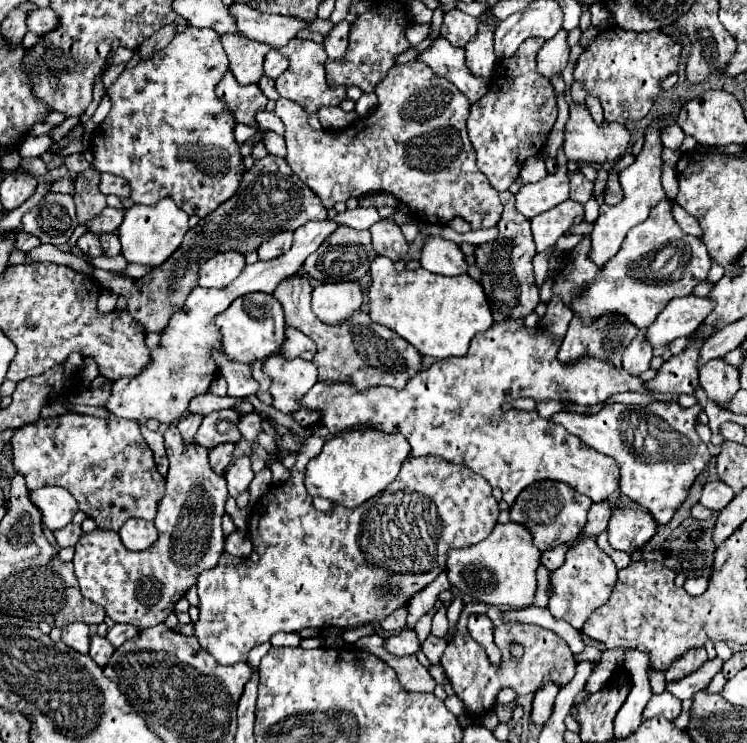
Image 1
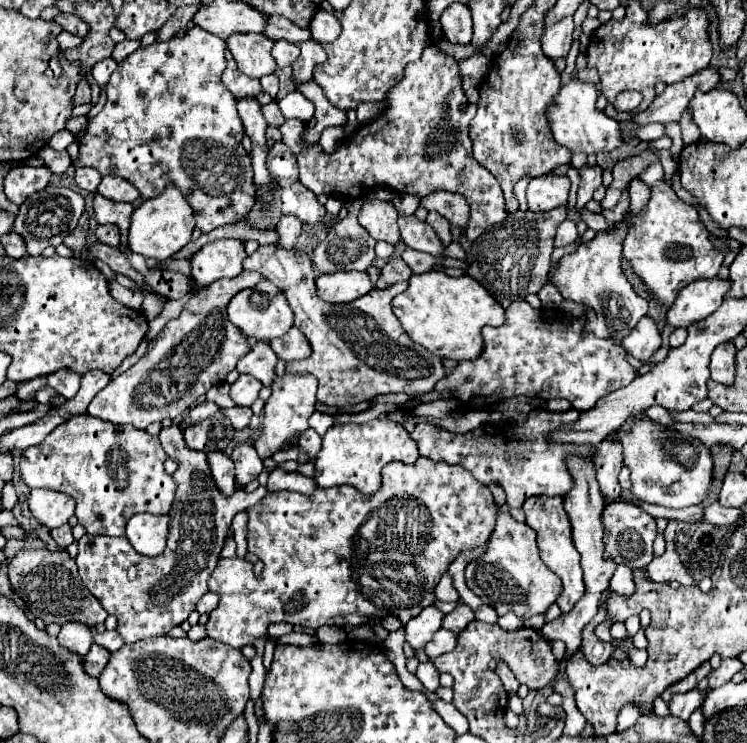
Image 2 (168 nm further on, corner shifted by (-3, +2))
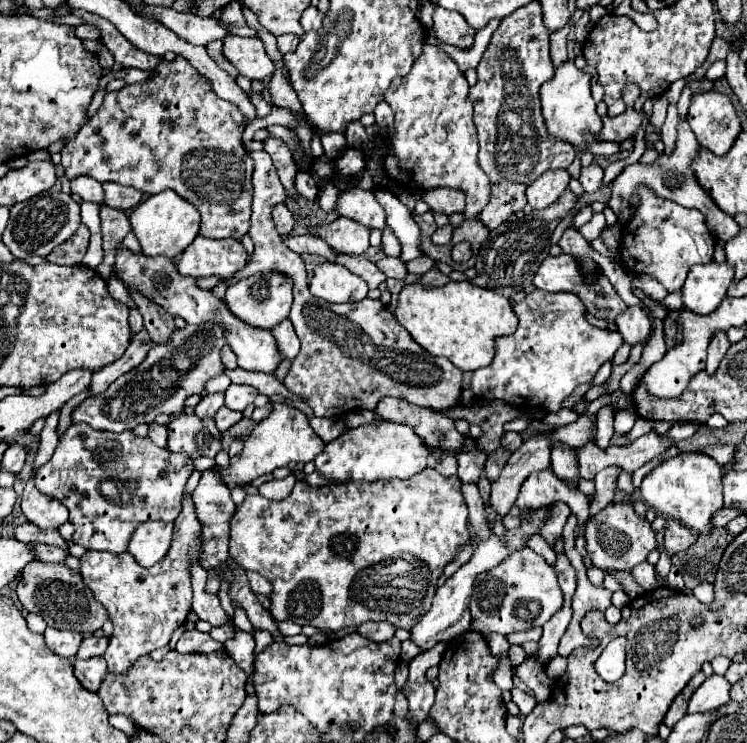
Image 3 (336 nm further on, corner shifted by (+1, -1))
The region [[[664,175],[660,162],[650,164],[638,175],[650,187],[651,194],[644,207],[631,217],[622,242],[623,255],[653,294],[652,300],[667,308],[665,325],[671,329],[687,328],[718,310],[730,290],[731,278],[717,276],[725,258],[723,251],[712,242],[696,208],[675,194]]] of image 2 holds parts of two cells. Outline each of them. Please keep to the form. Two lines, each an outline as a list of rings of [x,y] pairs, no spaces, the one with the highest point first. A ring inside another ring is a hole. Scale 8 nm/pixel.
[[[660,162],[650,164],[638,175],[641,182],[650,187],[651,194],[644,207],[631,217],[622,246],[623,255],[644,281],[646,290],[653,294],[652,300],[669,308],[685,286],[698,281],[698,278],[718,275],[725,257],[700,222],[696,208],[675,194],[671,185],[664,180],[664,175]]]
[[[698,278],[685,286],[673,306],[667,308],[666,324],[671,329],[687,328],[716,312],[730,290],[731,278]]]

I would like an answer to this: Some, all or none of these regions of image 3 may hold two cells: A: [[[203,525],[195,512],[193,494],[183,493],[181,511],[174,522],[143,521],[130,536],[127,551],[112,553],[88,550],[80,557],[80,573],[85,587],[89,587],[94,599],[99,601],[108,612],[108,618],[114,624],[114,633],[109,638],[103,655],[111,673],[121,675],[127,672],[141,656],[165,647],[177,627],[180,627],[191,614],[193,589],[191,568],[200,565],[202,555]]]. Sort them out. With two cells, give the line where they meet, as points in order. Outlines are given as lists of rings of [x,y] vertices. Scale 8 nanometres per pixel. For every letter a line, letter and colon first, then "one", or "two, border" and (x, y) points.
A: two, border (173, 522), (169, 549), (152, 566), (145, 567), (140, 565), (127, 549)

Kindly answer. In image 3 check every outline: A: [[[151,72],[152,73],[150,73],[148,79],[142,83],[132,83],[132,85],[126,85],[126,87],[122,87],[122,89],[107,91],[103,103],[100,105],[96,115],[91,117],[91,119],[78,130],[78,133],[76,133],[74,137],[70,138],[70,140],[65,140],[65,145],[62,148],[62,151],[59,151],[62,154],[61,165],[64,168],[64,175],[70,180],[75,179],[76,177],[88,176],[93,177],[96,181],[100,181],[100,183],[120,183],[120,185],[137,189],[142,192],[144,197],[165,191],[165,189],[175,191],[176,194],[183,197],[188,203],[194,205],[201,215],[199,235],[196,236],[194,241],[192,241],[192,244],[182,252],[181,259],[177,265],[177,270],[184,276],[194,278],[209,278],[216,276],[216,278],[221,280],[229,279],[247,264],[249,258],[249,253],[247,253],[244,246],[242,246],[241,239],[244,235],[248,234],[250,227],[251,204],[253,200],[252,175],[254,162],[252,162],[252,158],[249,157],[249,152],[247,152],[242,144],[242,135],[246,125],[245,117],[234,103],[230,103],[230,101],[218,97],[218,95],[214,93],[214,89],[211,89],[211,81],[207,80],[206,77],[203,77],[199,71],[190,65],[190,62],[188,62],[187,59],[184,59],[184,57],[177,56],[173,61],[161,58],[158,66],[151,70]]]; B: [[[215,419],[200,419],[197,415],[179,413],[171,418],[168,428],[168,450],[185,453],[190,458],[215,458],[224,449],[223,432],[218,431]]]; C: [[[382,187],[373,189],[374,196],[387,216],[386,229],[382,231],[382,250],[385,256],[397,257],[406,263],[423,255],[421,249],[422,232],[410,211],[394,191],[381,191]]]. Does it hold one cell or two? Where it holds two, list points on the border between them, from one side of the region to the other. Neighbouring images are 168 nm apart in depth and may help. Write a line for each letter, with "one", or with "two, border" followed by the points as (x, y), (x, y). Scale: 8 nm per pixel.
A: two, border (199, 234), (212, 238), (230, 237), (240, 240)
B: one
C: two, border (387, 224), (401, 246), (398, 257)

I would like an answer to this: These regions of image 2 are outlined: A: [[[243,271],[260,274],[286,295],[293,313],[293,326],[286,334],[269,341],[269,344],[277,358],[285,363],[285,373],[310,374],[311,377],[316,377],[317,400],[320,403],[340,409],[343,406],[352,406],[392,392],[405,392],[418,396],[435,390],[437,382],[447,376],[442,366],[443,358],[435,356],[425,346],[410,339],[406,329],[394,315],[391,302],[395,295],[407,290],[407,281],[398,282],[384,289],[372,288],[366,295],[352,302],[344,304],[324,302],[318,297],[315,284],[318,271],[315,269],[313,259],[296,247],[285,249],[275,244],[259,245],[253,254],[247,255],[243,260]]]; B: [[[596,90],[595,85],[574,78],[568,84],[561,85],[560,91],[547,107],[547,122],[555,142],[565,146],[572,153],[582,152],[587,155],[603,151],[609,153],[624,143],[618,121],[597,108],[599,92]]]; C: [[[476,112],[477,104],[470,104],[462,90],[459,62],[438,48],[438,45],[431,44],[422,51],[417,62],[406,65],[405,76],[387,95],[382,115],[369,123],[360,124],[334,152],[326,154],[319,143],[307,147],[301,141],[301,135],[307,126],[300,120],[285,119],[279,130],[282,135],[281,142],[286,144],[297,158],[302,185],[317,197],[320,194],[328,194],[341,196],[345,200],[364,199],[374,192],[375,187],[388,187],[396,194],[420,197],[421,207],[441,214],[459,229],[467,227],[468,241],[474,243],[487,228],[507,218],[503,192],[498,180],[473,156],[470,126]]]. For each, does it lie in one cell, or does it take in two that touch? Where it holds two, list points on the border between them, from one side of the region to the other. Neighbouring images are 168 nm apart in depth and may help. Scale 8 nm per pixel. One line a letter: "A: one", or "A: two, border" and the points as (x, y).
A: two, border (293, 326), (308, 342), (310, 352), (305, 358), (285, 363)
B: one
C: two, border (420, 199), (436, 189), (445, 189), (459, 193), (469, 205), (467, 226)

